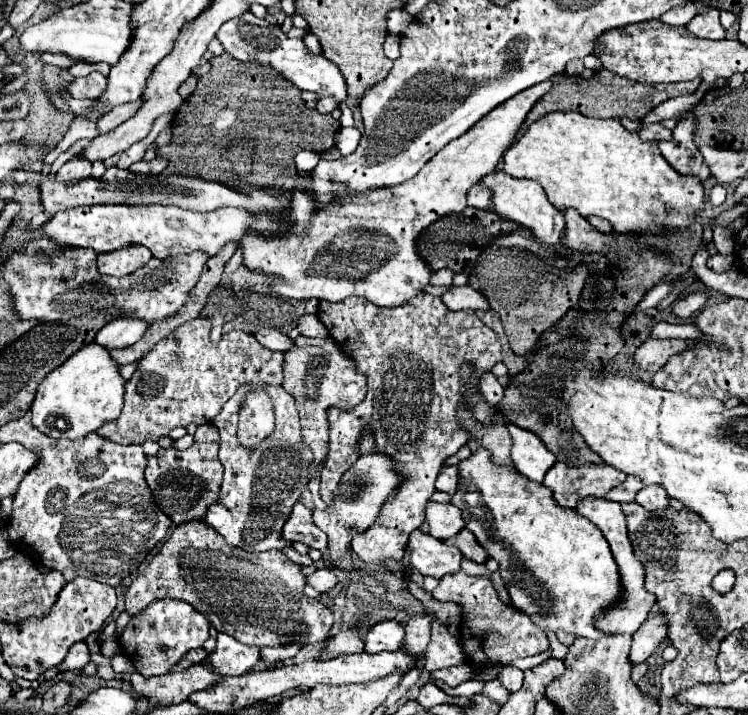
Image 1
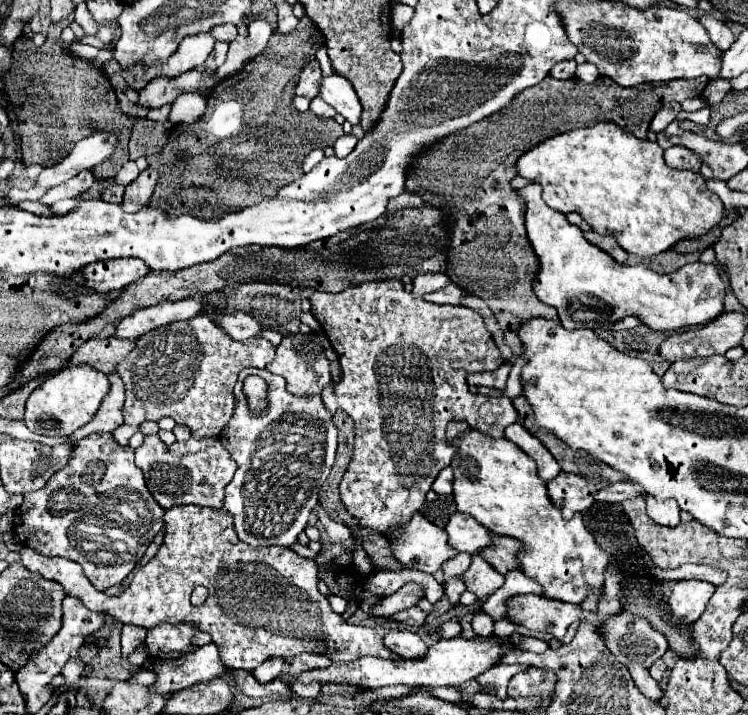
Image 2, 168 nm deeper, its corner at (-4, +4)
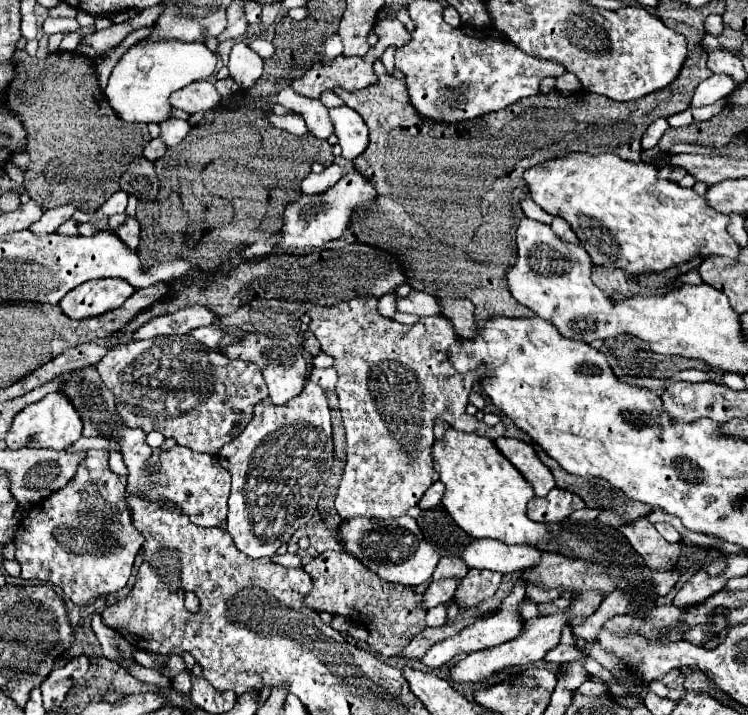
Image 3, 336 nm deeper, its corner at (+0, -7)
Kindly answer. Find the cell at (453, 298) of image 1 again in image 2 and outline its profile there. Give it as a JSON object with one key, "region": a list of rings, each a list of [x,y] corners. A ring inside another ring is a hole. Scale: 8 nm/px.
{"region":[[[448,283],[446,287],[434,291],[434,293],[428,293],[424,295],[426,301],[432,301],[432,303],[438,303],[438,305],[458,305],[458,301],[464,297],[466,293],[462,289],[458,289],[458,285],[454,283]]]}

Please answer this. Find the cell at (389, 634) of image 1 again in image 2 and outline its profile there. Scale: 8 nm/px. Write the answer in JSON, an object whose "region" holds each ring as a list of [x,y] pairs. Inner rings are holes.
{"region":[[[386,631],[384,645],[404,659],[420,659],[426,655],[426,643],[416,631]]]}

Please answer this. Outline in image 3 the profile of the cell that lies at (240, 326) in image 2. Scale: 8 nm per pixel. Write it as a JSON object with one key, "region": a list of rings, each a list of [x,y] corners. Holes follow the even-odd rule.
{"region":[[[210,324],[210,326],[204,326],[204,328],[196,328],[190,332],[196,340],[200,340],[202,344],[206,344],[208,348],[212,350],[218,350],[220,348],[220,340],[228,334],[224,330],[220,330],[216,324]]]}

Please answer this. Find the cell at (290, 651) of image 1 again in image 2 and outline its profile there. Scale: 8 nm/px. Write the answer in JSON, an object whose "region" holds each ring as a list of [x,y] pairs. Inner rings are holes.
{"region":[[[276,657],[276,659],[264,661],[260,667],[256,667],[256,669],[252,671],[252,675],[256,677],[258,683],[270,683],[270,681],[274,681],[282,671],[284,671],[284,661]]]}

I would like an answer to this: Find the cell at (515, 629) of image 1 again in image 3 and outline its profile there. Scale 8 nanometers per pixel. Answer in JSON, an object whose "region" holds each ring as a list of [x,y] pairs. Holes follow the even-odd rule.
{"region":[[[470,570],[466,578],[462,578],[462,582],[458,584],[458,592],[454,594],[458,608],[470,608],[492,598],[500,586],[500,580],[502,580],[502,574],[498,572]]]}

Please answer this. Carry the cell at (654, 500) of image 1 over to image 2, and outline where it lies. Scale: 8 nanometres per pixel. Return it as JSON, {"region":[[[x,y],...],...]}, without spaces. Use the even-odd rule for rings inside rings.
{"region":[[[648,495],[646,507],[648,507],[650,519],[656,521],[658,525],[675,527],[681,522],[680,509],[678,509],[676,501],[658,501]]]}

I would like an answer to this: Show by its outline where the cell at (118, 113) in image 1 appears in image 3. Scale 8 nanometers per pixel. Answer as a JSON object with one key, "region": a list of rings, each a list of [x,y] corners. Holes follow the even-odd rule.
{"region":[[[200,80],[200,82],[192,82],[186,88],[174,92],[170,96],[170,104],[174,108],[180,108],[188,114],[196,114],[196,112],[208,112],[214,106],[218,106],[222,100],[222,96],[216,92],[214,84],[208,80]]]}

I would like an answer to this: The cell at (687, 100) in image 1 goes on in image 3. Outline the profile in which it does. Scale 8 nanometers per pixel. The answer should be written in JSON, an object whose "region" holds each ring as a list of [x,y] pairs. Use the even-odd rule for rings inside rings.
{"region":[[[666,118],[654,120],[654,122],[646,128],[646,132],[644,132],[644,136],[642,136],[642,148],[644,148],[644,150],[654,148],[666,130],[668,130],[668,120],[666,120]]]}

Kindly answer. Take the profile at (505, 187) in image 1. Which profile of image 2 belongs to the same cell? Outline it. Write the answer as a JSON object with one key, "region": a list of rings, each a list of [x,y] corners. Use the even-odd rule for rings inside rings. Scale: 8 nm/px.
{"region":[[[530,183],[518,193],[526,199],[526,231],[530,245],[538,257],[538,273],[532,281],[534,295],[550,305],[556,307],[560,323],[566,329],[598,329],[610,323],[620,321],[626,315],[638,317],[644,325],[648,325],[654,331],[678,331],[684,327],[696,327],[696,325],[706,325],[714,321],[718,315],[724,311],[724,295],[726,295],[726,285],[720,279],[716,265],[704,265],[704,263],[688,263],[668,275],[660,275],[652,271],[644,263],[636,265],[620,265],[616,263],[608,253],[602,249],[596,249],[596,245],[588,243],[582,235],[582,231],[590,231],[590,225],[578,215],[578,213],[568,213],[566,217],[560,211],[550,209],[542,197],[540,197],[540,185]]]}

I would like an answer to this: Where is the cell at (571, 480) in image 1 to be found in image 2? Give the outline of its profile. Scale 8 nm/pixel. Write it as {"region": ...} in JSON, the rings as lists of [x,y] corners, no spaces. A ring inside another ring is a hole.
{"region":[[[560,473],[554,481],[546,483],[546,489],[550,501],[570,519],[574,513],[586,511],[594,503],[594,493],[606,485],[608,483],[586,481],[586,477],[574,477],[572,473]]]}

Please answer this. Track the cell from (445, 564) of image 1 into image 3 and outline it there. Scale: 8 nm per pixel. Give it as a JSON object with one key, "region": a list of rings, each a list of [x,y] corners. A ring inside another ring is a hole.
{"region":[[[356,516],[352,520],[344,520],[340,538],[346,546],[346,552],[362,560],[362,564],[374,570],[382,580],[398,582],[404,586],[418,586],[428,582],[440,560],[436,548],[422,536],[416,520],[410,516],[392,520],[370,520]]]}

